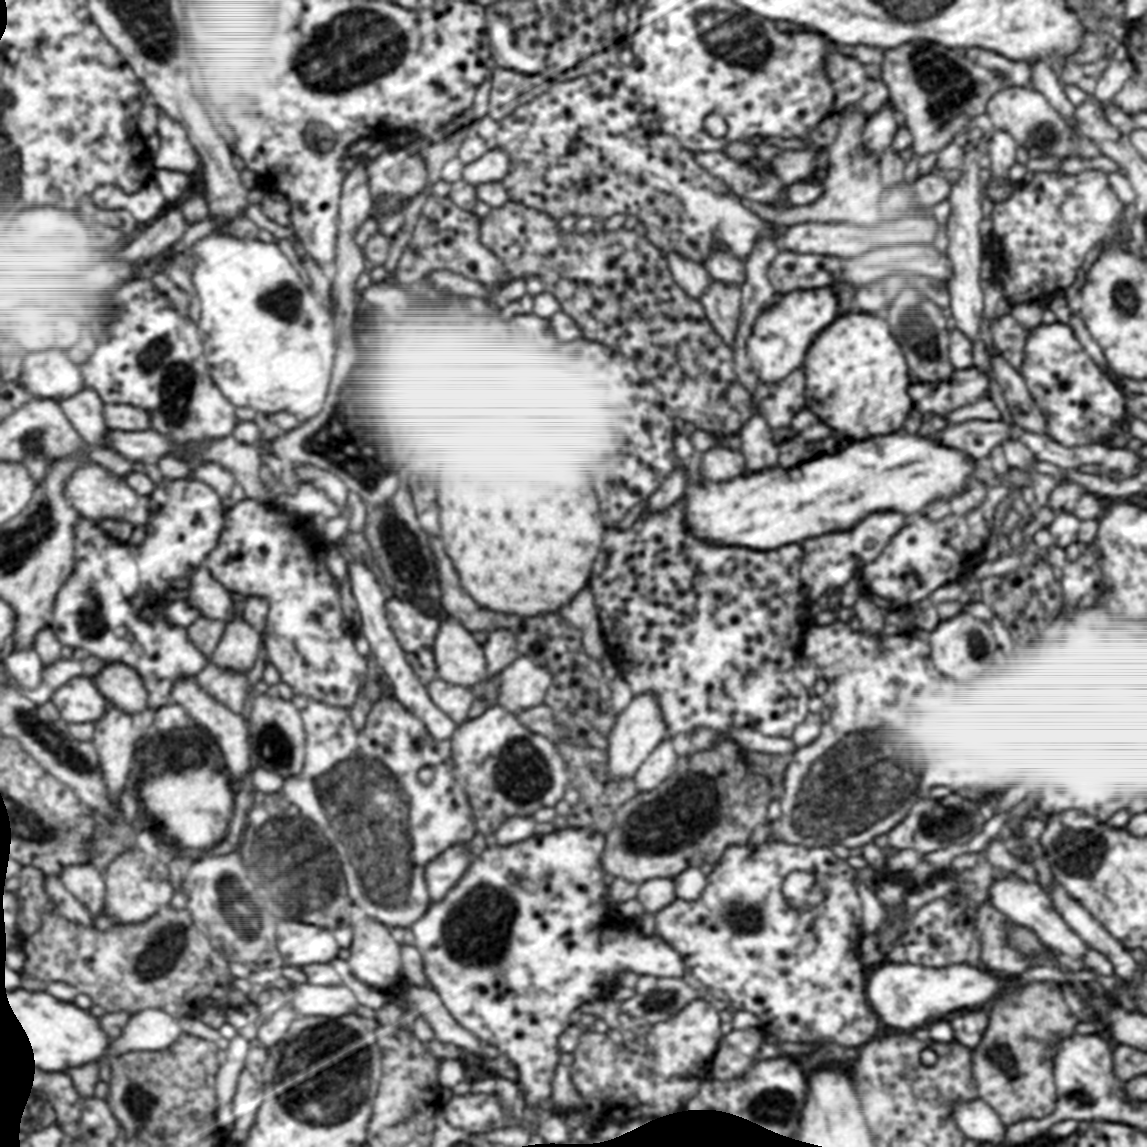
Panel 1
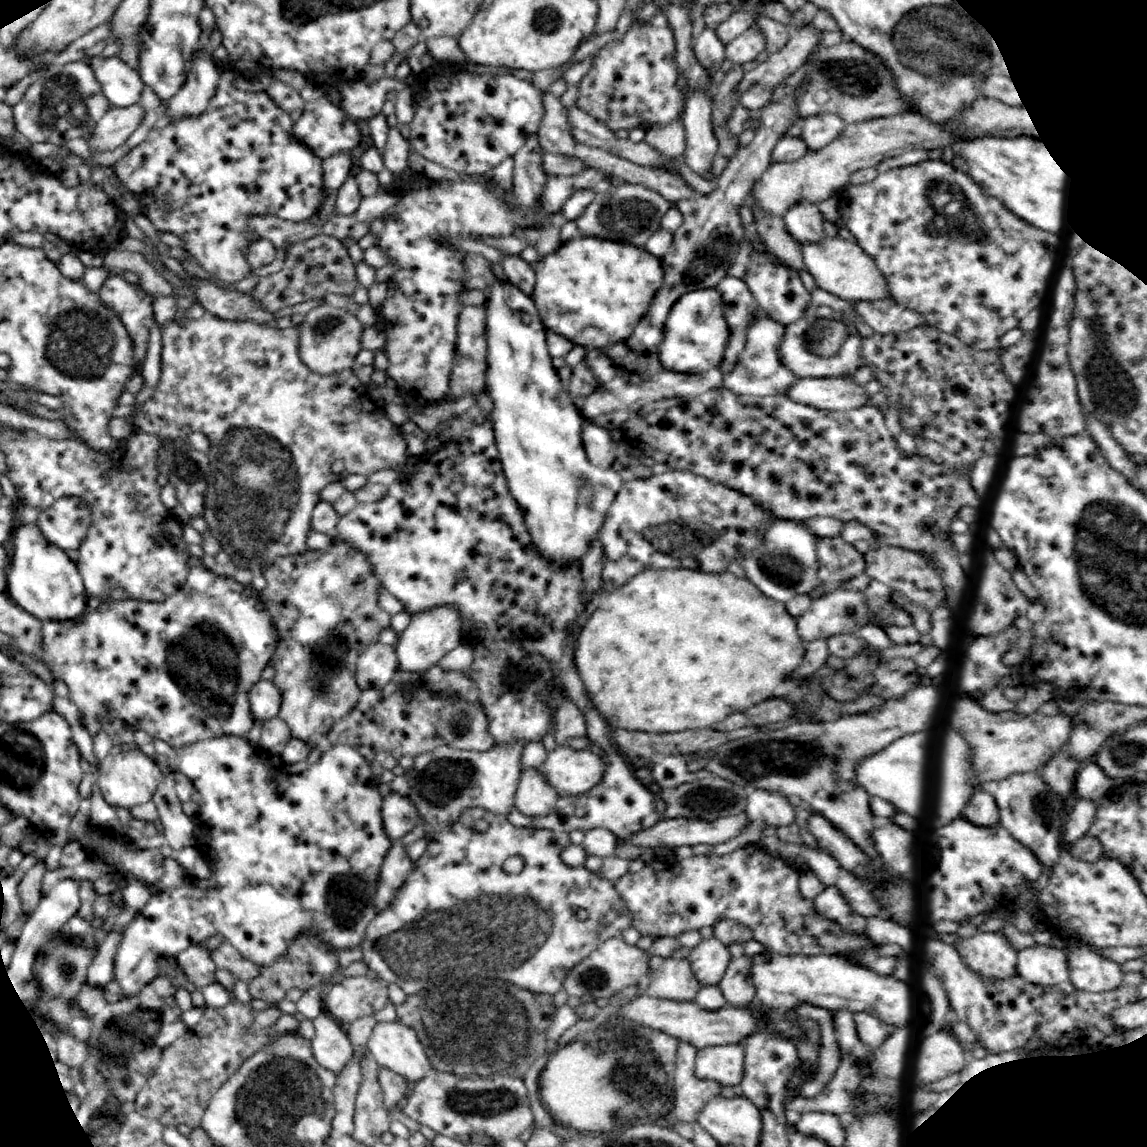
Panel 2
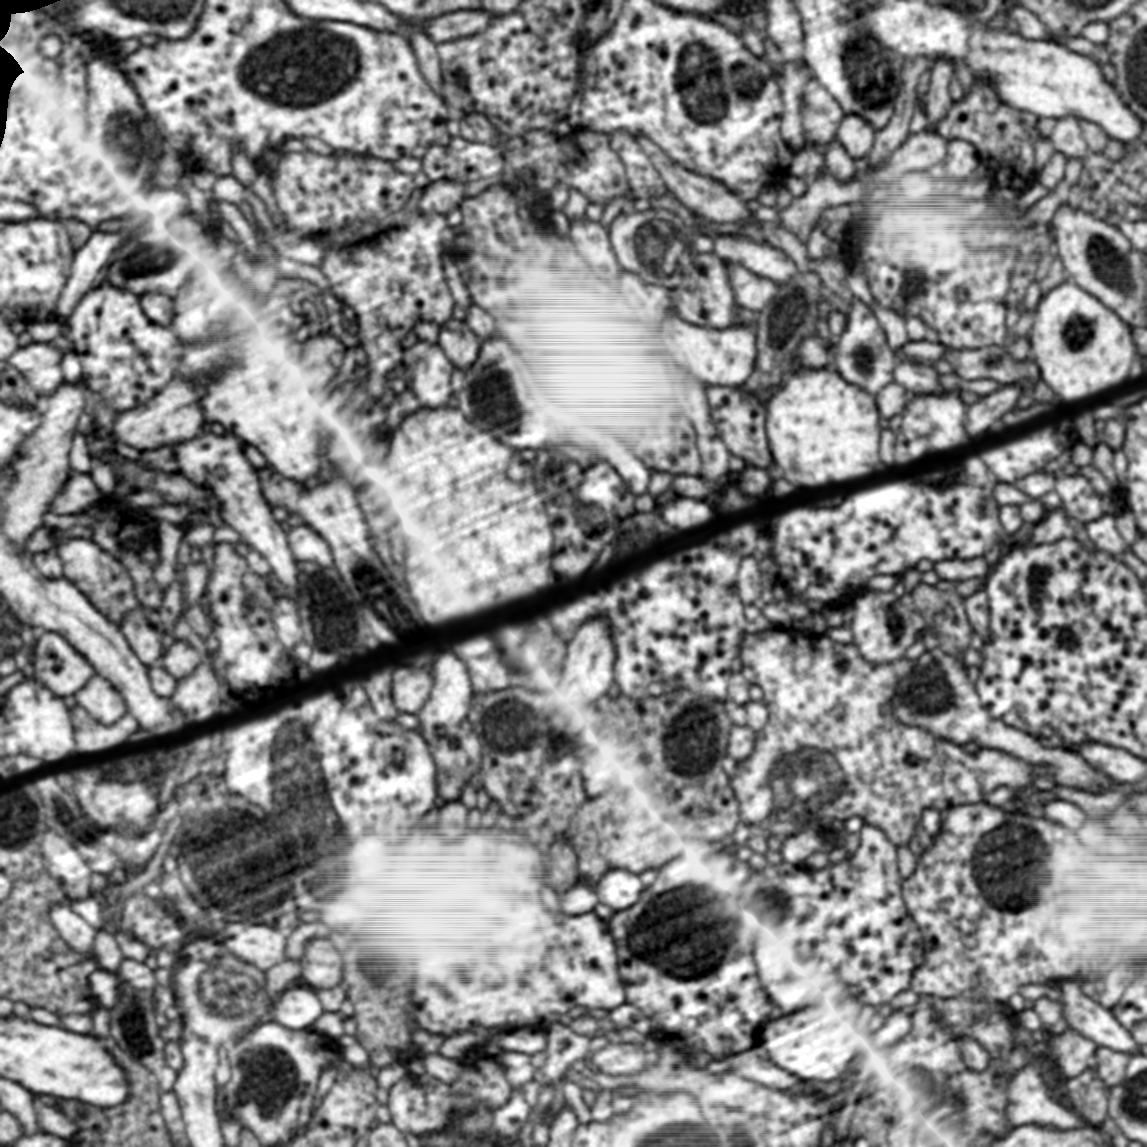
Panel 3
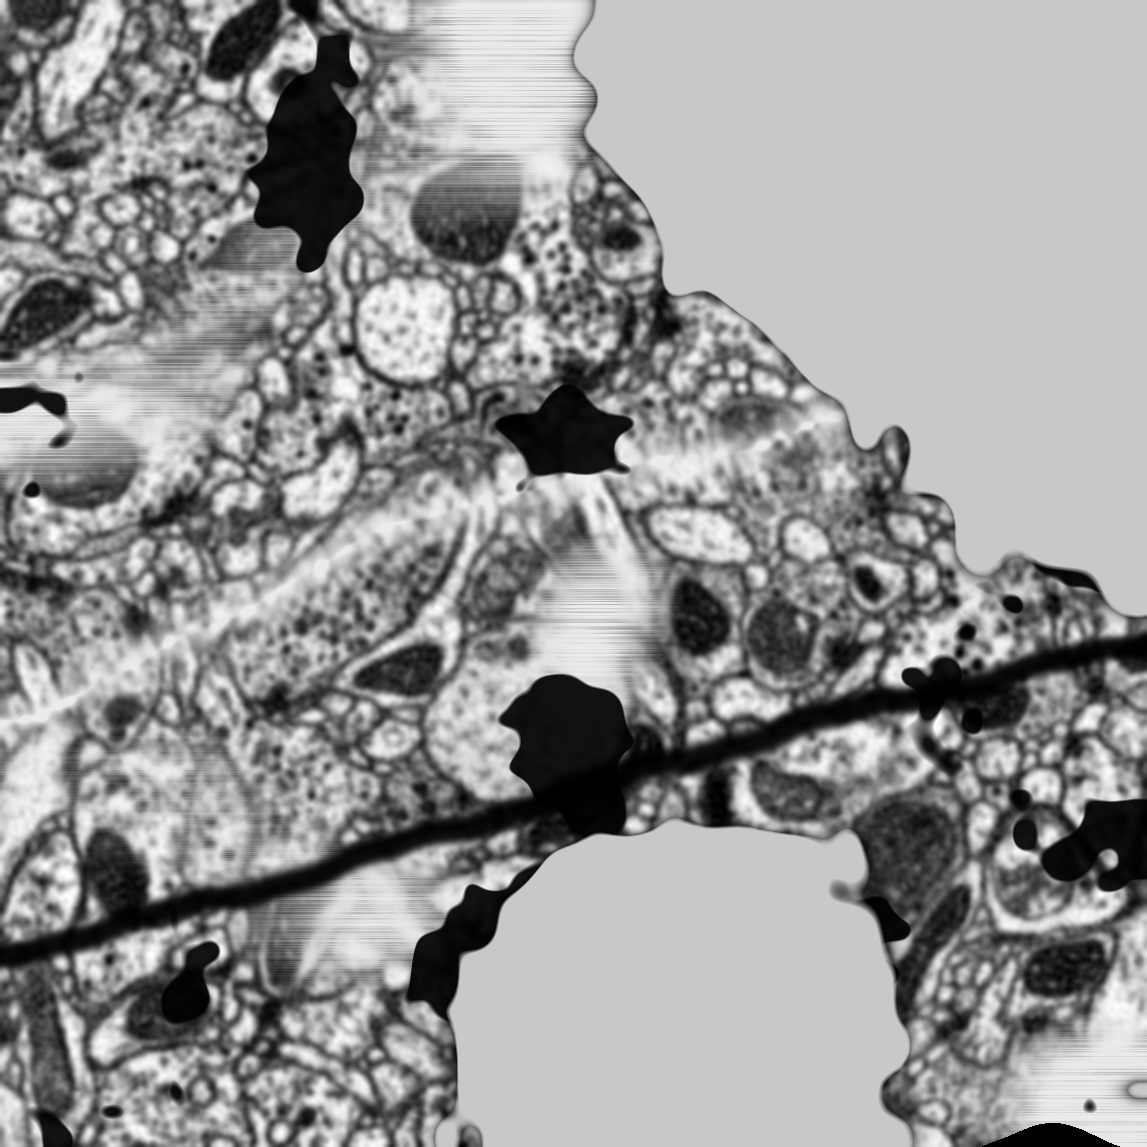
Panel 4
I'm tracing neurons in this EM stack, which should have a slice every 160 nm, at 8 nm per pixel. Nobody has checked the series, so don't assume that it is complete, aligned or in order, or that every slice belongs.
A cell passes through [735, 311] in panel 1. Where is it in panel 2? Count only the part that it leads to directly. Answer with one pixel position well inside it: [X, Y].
[757, 371]

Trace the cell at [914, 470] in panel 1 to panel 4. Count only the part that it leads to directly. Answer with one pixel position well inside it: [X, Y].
[571, 515]

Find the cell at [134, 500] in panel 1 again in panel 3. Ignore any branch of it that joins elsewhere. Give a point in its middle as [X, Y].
[110, 586]

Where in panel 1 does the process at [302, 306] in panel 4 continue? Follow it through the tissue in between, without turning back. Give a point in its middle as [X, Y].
[919, 326]

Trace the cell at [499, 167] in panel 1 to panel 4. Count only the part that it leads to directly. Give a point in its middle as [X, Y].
[186, 671]

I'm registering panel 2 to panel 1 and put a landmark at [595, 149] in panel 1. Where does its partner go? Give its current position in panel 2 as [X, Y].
[944, 404]

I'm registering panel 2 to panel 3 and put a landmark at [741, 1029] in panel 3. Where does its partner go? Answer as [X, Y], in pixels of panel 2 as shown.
[102, 652]

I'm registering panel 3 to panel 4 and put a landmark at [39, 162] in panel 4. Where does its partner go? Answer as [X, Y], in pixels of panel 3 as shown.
[1007, 53]

